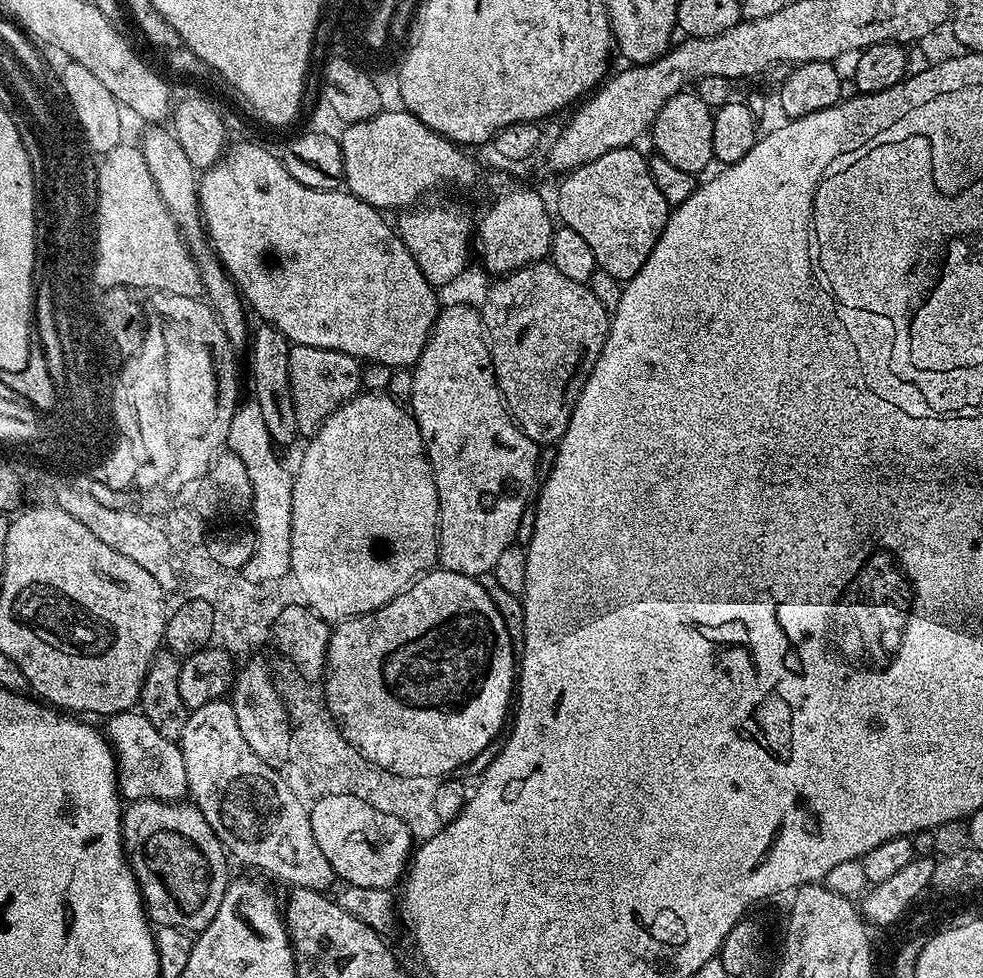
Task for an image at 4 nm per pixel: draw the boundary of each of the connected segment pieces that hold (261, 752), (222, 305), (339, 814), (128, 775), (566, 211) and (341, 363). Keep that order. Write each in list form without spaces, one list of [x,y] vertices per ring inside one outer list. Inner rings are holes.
[[[252,660],[244,669],[237,671],[230,689],[230,701],[237,716],[238,727],[254,754],[274,769],[282,765],[282,757],[288,746],[288,732],[284,711],[276,701],[277,681],[272,681],[272,672],[260,660]]]
[[[164,126],[145,128],[148,129],[145,130],[144,137],[138,140],[140,153],[142,158],[146,158],[146,166],[150,169],[150,176],[154,178],[154,184],[158,186],[158,194],[162,194],[162,202],[166,206],[166,210],[170,210],[170,218],[174,218],[180,231],[180,237],[183,238],[184,245],[188,247],[188,253],[192,255],[198,266],[198,274],[202,278],[204,287],[203,299],[215,322],[217,320],[220,323],[225,338],[236,348],[242,347],[243,344],[245,347],[250,340],[249,313],[246,311],[246,305],[239,288],[224,269],[223,262],[216,256],[205,233],[204,218],[200,215],[198,169],[191,164],[189,158],[186,158],[186,153],[182,150],[182,145],[172,130],[167,127],[164,129]]]
[[[330,794],[330,798],[315,801],[309,818],[319,849],[344,884],[392,890],[401,883],[414,851],[414,839],[406,821],[350,794]]]
[[[139,710],[115,712],[107,717],[106,735],[116,753],[116,775],[121,797],[125,801],[162,800],[180,802],[189,795],[185,763],[180,745],[175,740],[162,738]]]
[[[629,146],[610,150],[602,154],[602,158],[586,162],[561,179],[564,181],[556,196],[559,223],[577,231],[590,245],[599,271],[621,282],[627,282],[642,270],[666,226],[670,211],[662,190],[658,190],[650,174],[646,156],[638,149]]]
[[[292,344],[289,350],[289,382],[294,411],[297,414],[297,430],[304,438],[315,436],[324,419],[334,410],[352,400],[361,391],[361,361],[338,350],[326,350],[318,346]]]

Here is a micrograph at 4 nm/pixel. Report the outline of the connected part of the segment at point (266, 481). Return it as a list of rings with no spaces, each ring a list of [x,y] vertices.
[[[253,398],[241,403],[230,421],[227,451],[233,452],[246,468],[253,488],[250,515],[256,523],[254,533],[256,545],[253,556],[242,569],[245,580],[259,586],[265,586],[271,580],[280,580],[287,577],[292,571],[290,562],[290,518],[292,517],[292,481],[291,471],[284,469],[282,461],[276,457],[277,449],[274,447],[266,425],[262,422],[261,407]]]

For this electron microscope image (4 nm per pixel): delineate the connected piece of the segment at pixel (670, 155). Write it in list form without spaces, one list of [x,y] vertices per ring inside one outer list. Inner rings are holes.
[[[695,91],[679,92],[662,110],[658,110],[656,121],[650,129],[650,137],[655,155],[666,158],[670,166],[678,166],[678,170],[686,170],[693,174],[707,173],[708,163],[713,163],[714,157],[714,112],[702,102]]]

